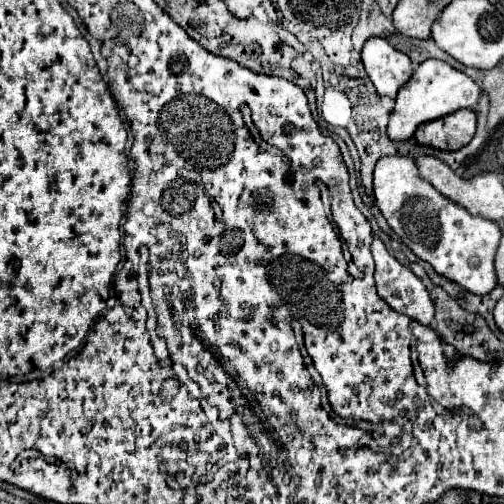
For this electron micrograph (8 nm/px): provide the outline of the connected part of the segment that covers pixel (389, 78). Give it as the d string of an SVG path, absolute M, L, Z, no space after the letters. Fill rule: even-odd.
M379 37L369 39L363 45L361 59L377 93L391 99L397 97L397 91L407 83L413 73L411 59Z

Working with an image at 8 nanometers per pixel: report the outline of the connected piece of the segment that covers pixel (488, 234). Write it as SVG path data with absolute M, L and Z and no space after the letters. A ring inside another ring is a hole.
M395 155L395 157L383 157L381 161L377 161L373 191L375 191L377 205L383 213L383 217L387 219L389 227L399 235L399 239L419 259L431 263L437 273L445 275L447 279L459 283L463 289L469 289L471 293L477 293L477 295L487 295L489 291L493 291L497 287L497 277L495 277L495 267L493 267L495 249L497 249L499 239L501 239L501 229L497 223L469 215L467 209L463 209L461 205L443 197L441 193L437 193L429 183L419 181L417 169L415 169L411 157Z

